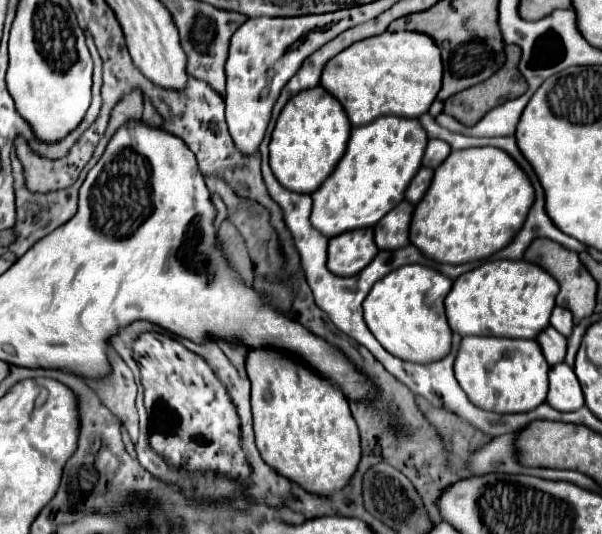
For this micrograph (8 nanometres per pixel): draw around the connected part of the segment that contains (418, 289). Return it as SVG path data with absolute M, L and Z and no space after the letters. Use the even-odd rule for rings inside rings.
M398 267L374 283L364 299L364 321L380 345L392 355L412 363L438 361L450 353L452 343L452 331L444 315L444 299L450 289L452 279L432 267Z

